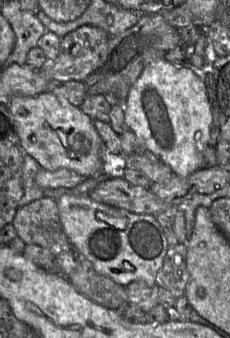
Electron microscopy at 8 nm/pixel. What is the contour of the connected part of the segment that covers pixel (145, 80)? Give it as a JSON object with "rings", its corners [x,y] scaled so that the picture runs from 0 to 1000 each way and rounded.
{"rings":[[[691,175],[622,204],[574,251],[539,311],[543,361],[661,453],[726,485],[757,515],[813,527],[870,500],[887,447],[909,429],[922,379],[922,308],[878,231],[817,189]]]}

